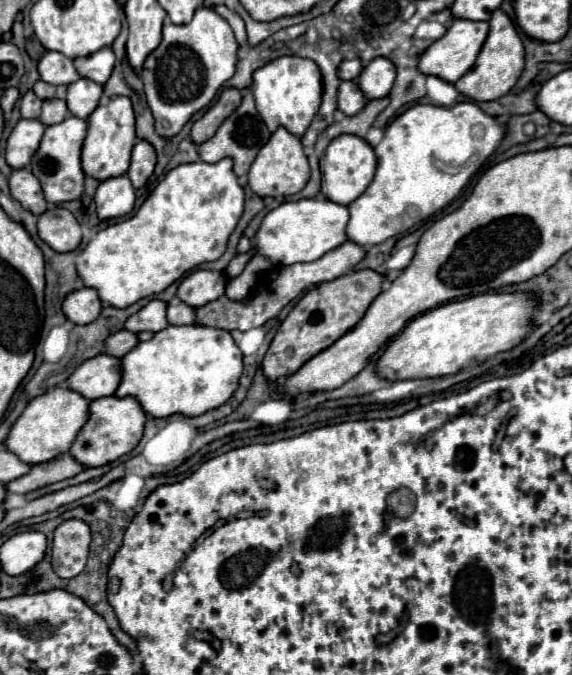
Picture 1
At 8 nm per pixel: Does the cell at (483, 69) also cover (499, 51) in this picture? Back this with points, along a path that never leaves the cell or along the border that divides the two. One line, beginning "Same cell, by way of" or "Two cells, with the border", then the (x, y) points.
Same cell, by way of (489, 59)

